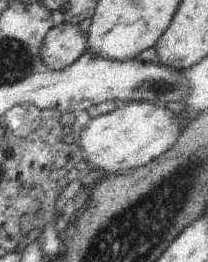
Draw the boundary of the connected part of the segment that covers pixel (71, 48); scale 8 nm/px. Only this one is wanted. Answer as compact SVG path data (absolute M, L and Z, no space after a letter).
M65 22L44 37L41 47L43 63L52 71L70 68L88 51L88 33L84 34L78 26Z

